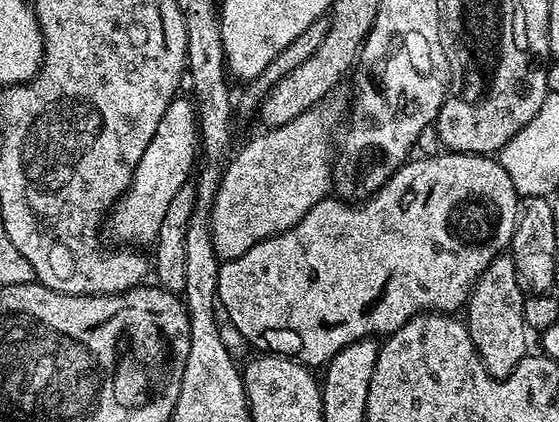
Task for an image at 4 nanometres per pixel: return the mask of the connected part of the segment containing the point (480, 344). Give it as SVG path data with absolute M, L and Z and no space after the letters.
M510 255L496 257L486 271L482 271L476 280L476 286L468 297L466 306L466 324L468 334L474 343L476 353L484 369L492 377L505 378L522 363L522 359L529 356L528 336L530 330L524 314L525 290L522 280L515 269L515 261Z

